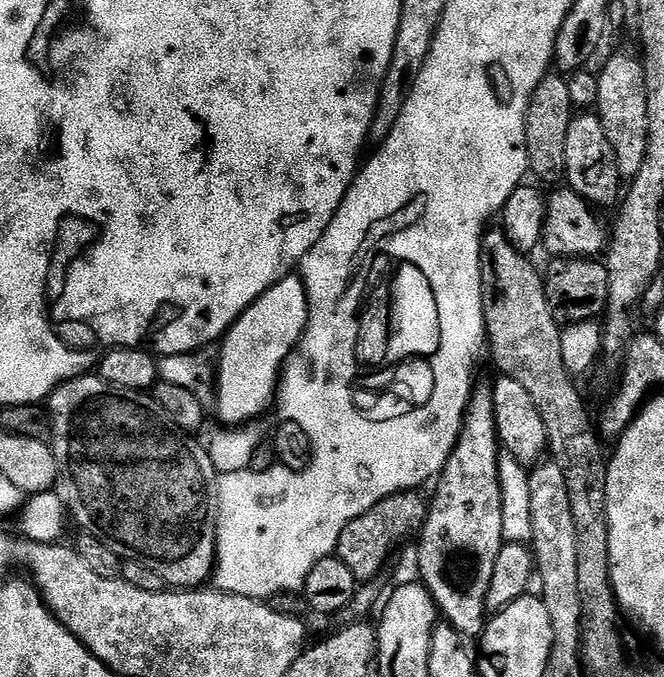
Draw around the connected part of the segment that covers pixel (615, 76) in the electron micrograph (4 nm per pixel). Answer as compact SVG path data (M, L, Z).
M616 52L598 72L598 102L594 109L600 117L606 138L610 138L610 147L614 149L614 158L618 158L618 170L621 177L633 178L642 169L646 157L647 110L646 74L644 62L632 52Z

